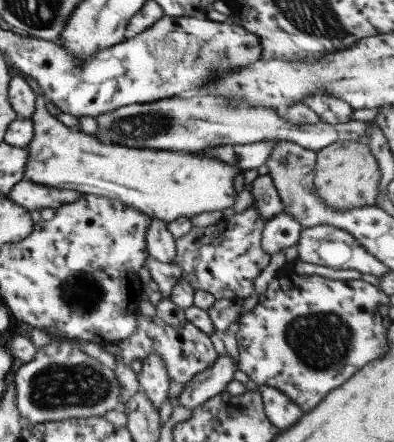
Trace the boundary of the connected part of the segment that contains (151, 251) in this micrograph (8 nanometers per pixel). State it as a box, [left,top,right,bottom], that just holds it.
[146,220,176,264]

